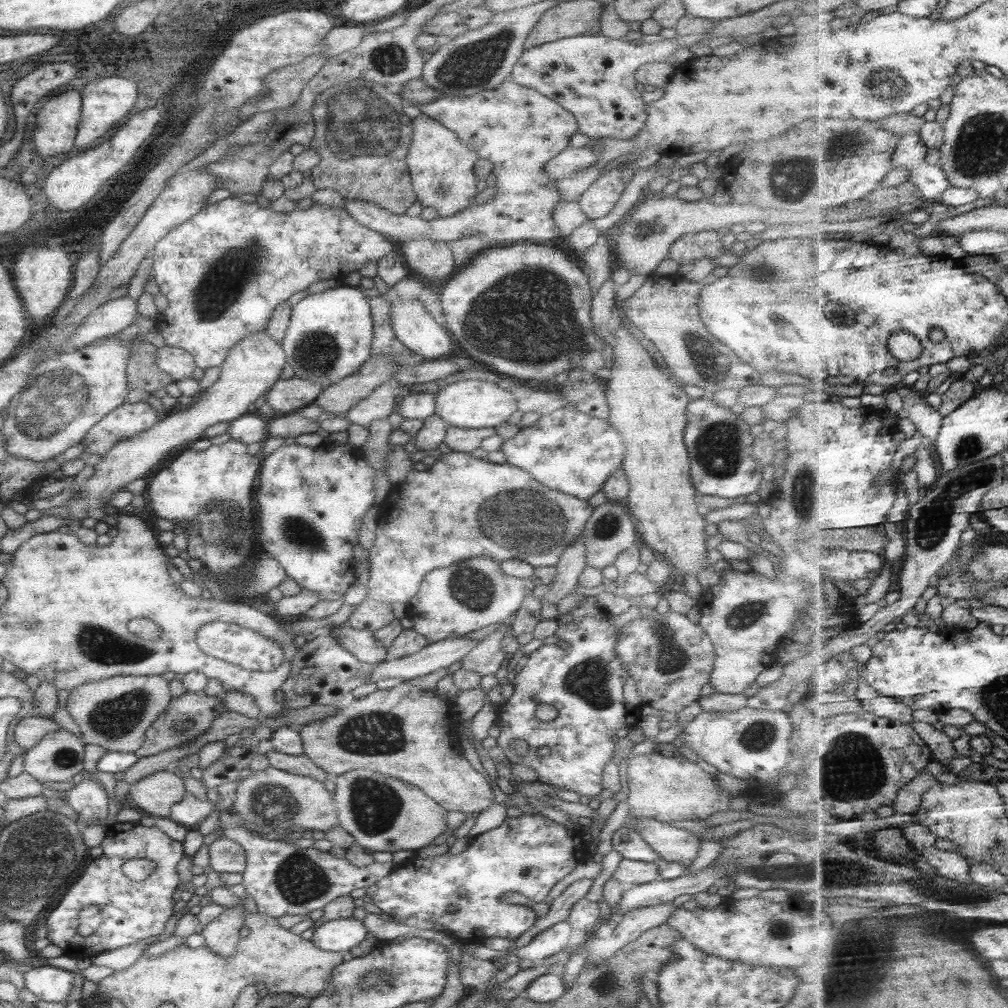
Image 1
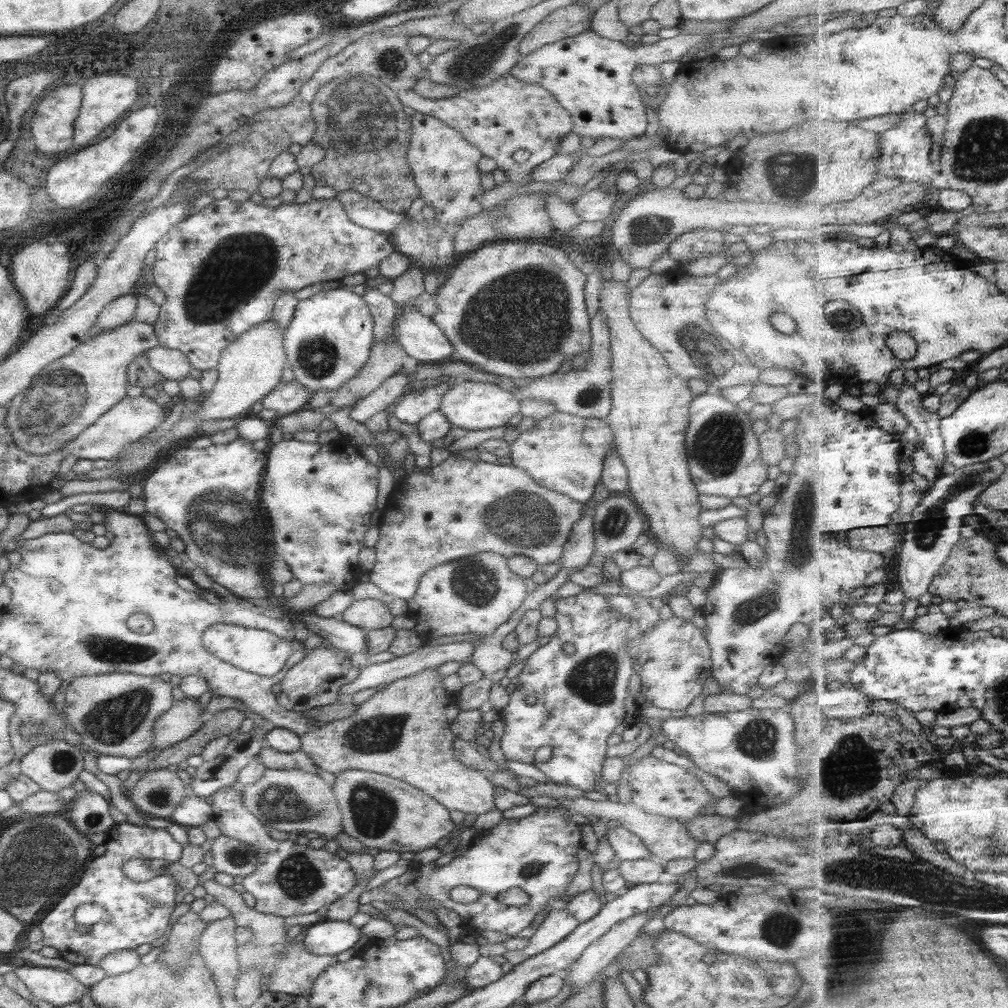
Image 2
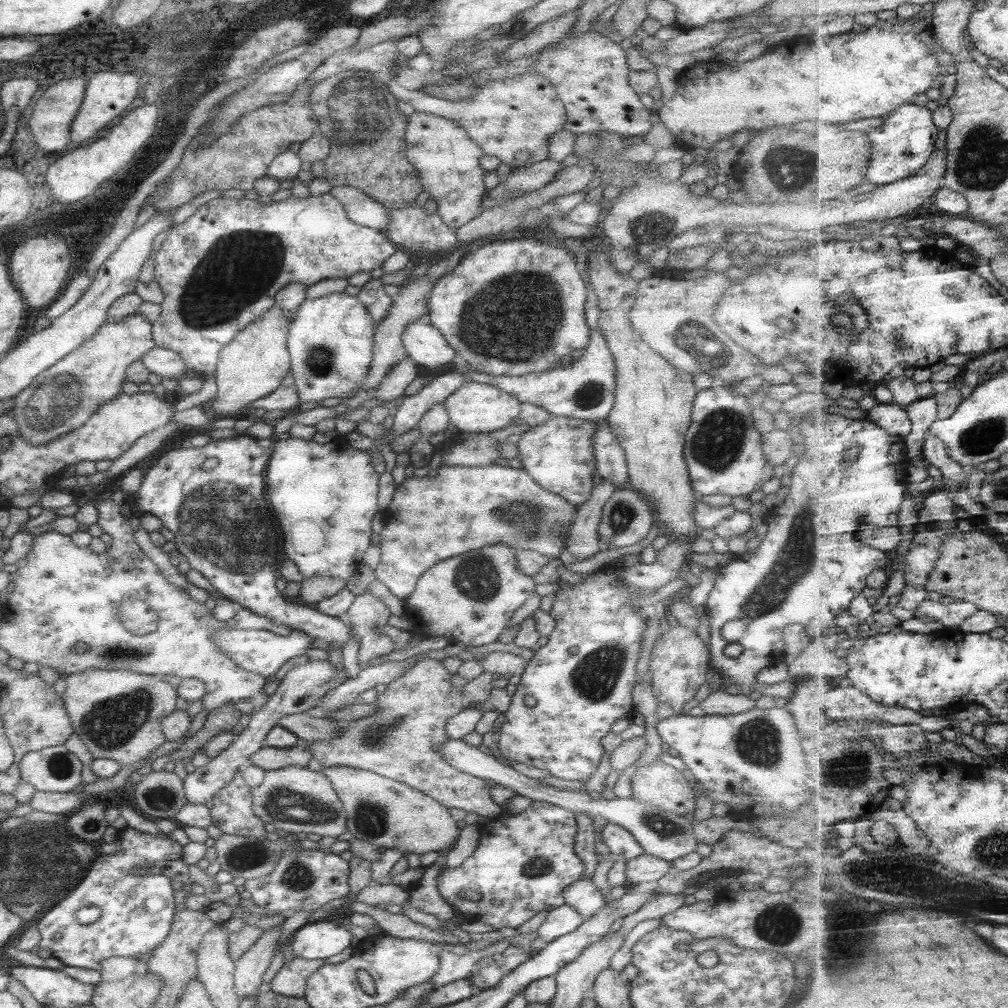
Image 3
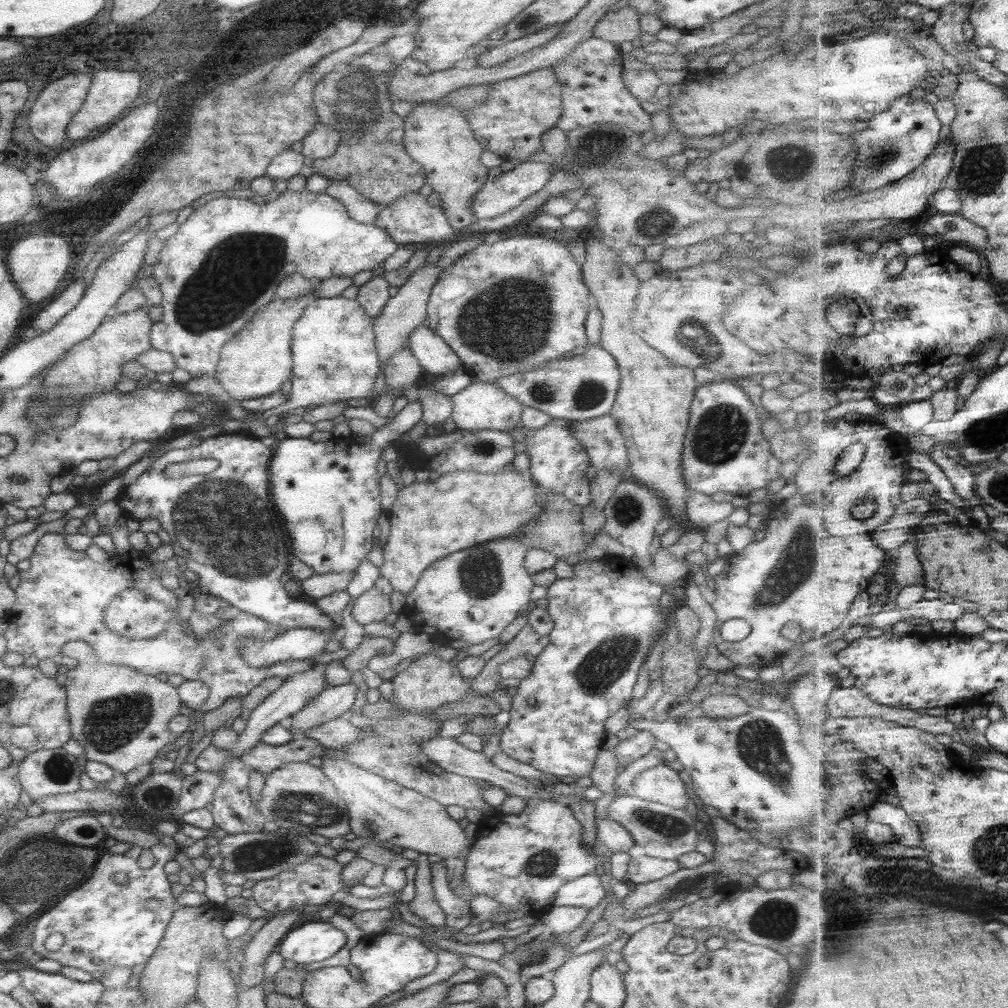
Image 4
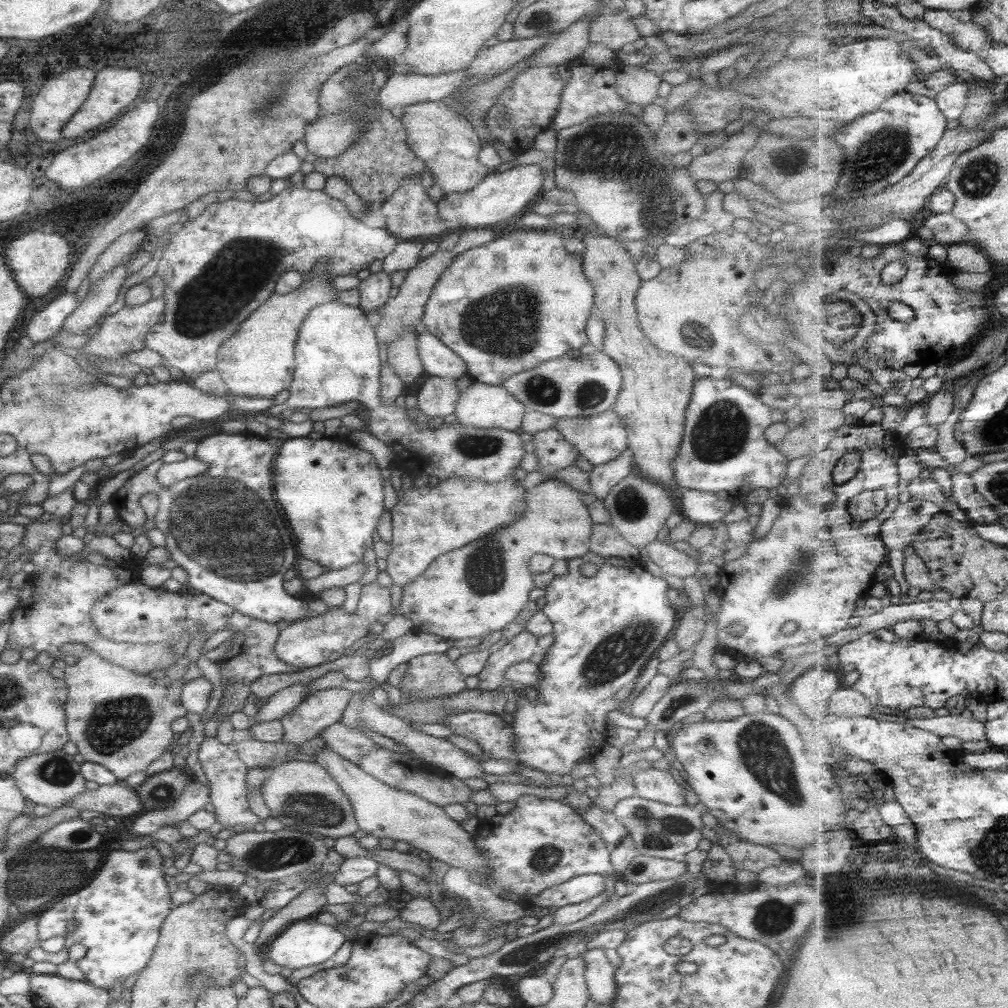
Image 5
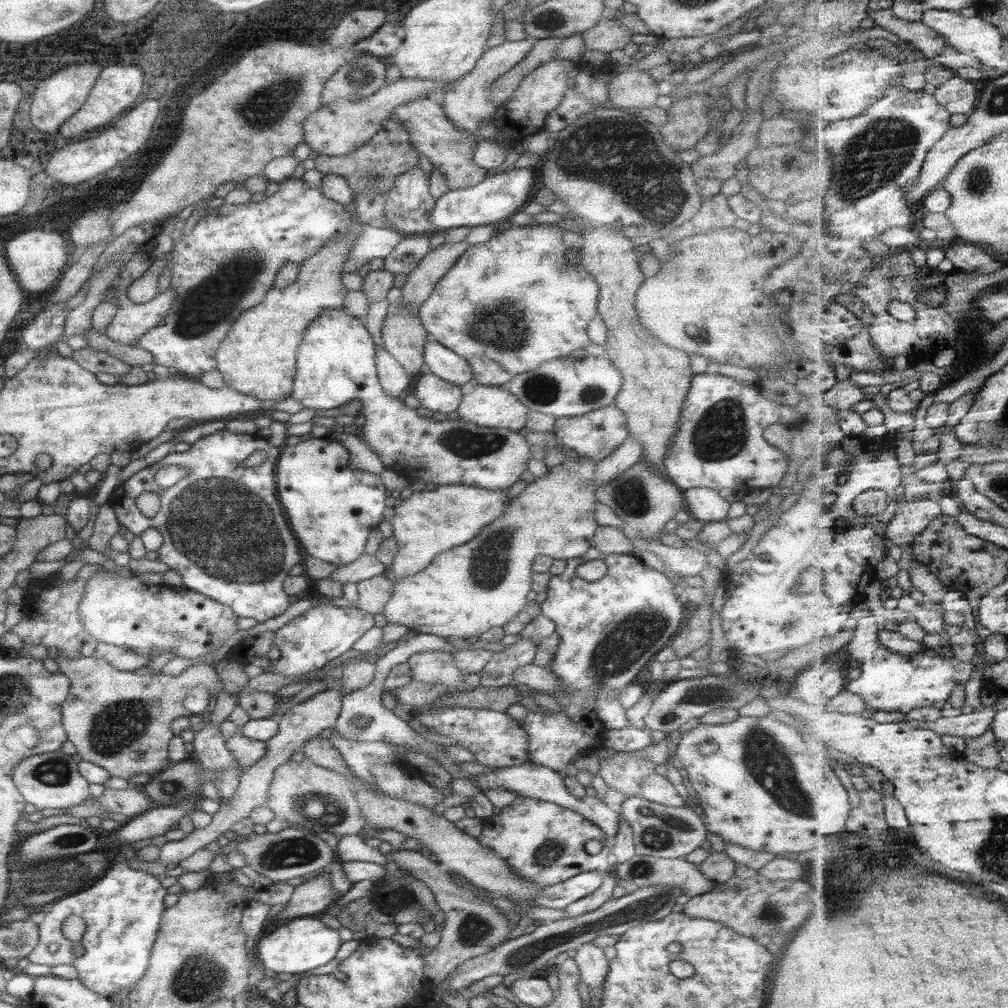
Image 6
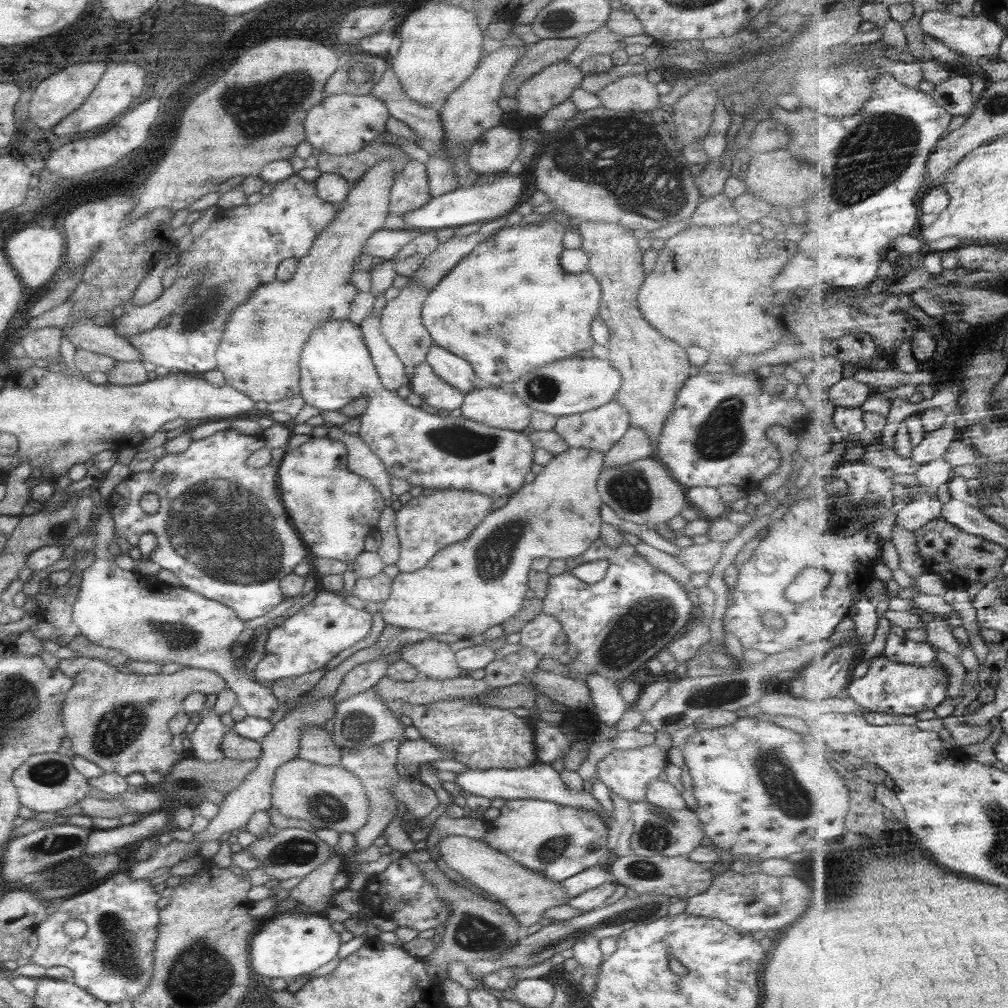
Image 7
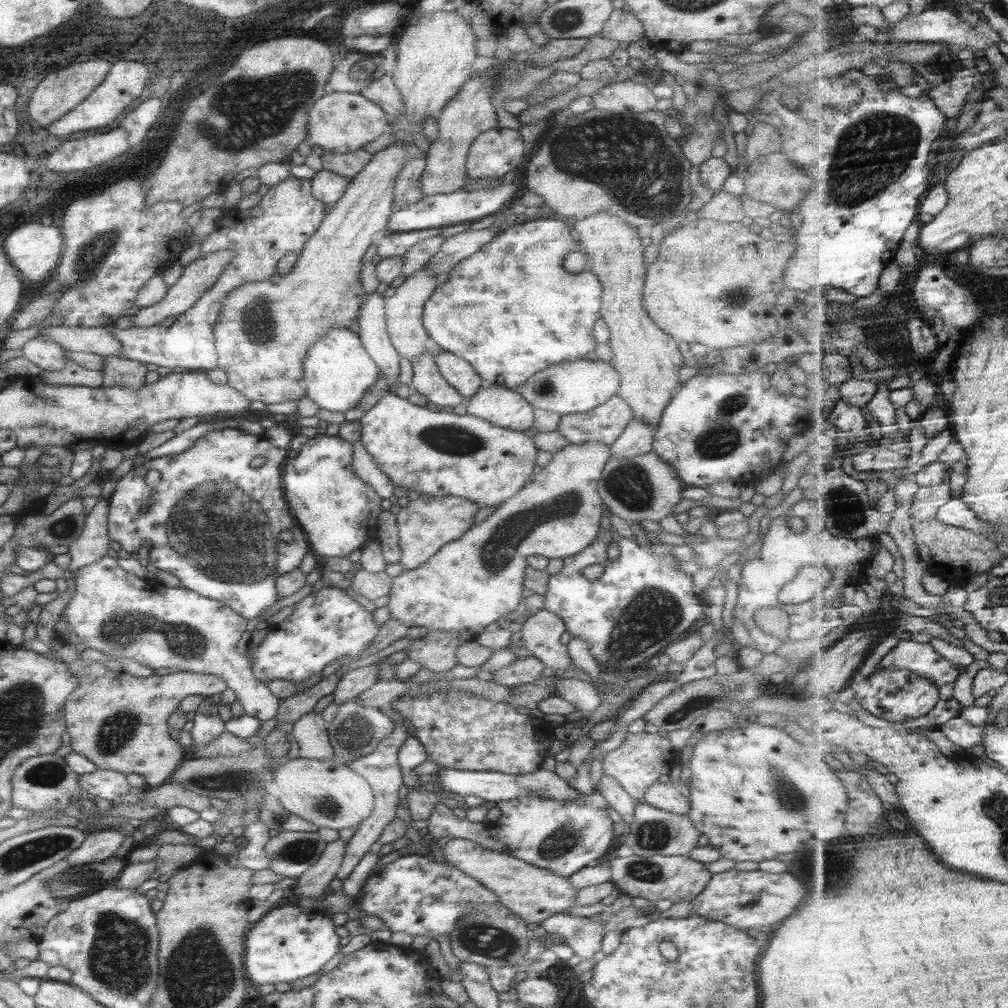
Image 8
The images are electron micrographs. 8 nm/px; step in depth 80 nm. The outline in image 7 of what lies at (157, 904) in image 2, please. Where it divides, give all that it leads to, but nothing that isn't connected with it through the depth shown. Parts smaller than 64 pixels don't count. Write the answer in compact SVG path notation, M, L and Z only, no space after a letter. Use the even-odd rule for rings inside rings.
M121 869L110 876L103 883L92 888L90 891L67 898L59 904L59 910L47 915L41 923L33 929L36 934L37 944L35 950L28 958L28 962L49 968L62 966L71 971L70 981L85 990L87 994L97 1000L120 1003L128 1000L132 1003L133 998L141 994L143 987L149 982L152 973L153 945L157 936L159 909L155 902L159 900L160 893L155 892L148 879L133 880ZM76 918L87 926L87 930L79 939L70 939L61 926L69 920Z

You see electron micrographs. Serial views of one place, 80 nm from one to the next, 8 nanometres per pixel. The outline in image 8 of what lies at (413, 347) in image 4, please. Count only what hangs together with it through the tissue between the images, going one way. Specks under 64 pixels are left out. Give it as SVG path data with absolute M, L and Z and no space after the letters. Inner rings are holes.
M439 350L433 362L443 380L462 396L463 401L469 400L469 397L480 388L479 376L473 367L462 358Z

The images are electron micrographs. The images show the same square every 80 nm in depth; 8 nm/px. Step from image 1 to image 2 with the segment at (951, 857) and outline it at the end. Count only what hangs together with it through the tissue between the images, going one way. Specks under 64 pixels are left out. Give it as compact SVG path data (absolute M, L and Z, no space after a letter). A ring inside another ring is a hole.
M919 828L904 830L904 842L917 859L932 863L937 866L937 869L943 869L957 877L963 877L969 872L963 864L957 862L954 858L951 858L945 852L939 852L935 848L935 842Z

